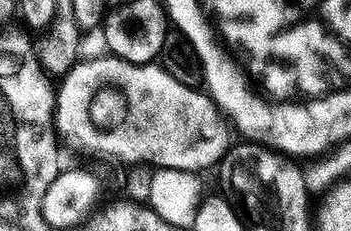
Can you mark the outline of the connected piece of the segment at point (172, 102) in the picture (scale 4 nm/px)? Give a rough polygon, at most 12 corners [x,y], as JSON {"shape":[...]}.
{"shape":[[81,60],[56,131],[129,165],[202,173],[232,146],[165,67]]}

